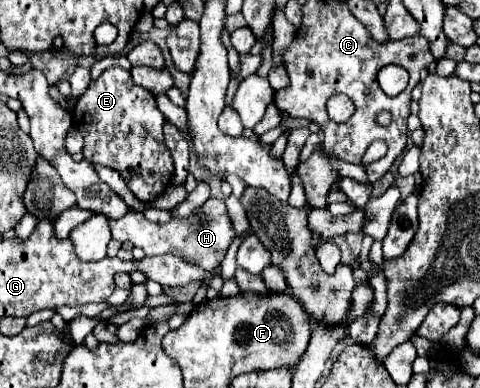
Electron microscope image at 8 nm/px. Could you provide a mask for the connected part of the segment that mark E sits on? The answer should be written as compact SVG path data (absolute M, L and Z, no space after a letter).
M117 66L107 68L99 76L99 80L91 82L89 88L85 90L85 94L77 100L75 110L73 110L73 126L85 138L85 146L83 146L85 160L117 170L123 176L129 190L141 202L155 200L167 188L169 174L173 172L173 158L171 158L171 154L169 154L169 150L163 142L163 130L161 130L163 122L165 122L165 116L157 110L155 96L149 90L137 86L131 78L129 70L123 70L123 68L117 68Z

